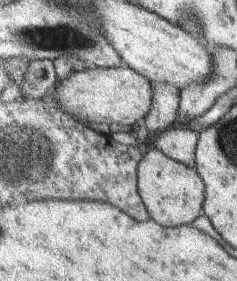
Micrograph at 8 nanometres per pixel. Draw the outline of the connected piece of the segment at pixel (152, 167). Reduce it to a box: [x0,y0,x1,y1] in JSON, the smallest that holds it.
[138,147,206,226]

